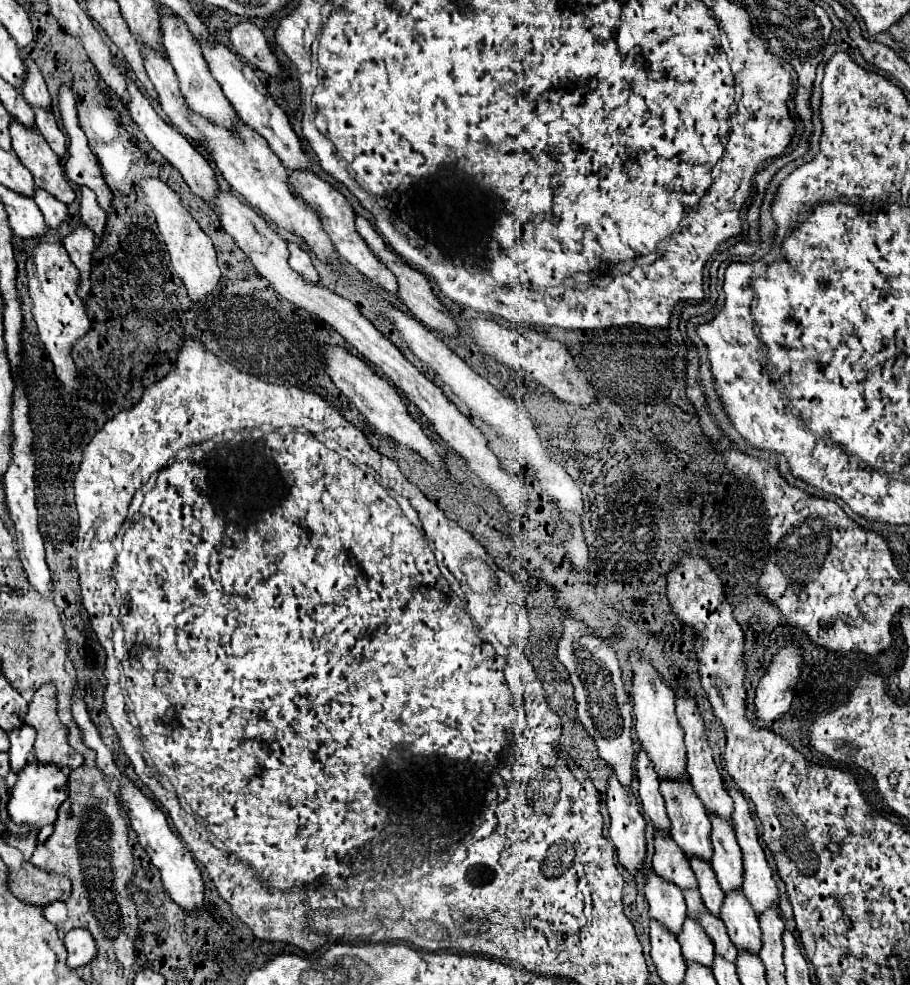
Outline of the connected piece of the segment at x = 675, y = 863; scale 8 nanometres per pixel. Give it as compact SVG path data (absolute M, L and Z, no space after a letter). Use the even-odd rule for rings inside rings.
M656 833L654 845L654 873L664 881L674 883L678 889L698 889L698 881L690 869L690 863L684 857L684 853L680 853L680 849L672 845L672 837L668 833Z

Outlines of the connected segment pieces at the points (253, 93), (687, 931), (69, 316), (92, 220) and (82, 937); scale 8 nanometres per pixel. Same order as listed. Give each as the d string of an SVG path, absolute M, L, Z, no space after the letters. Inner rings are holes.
M198 39L198 43L200 43L202 55L204 55L204 59L206 59L208 67L210 67L212 77L220 83L226 99L232 103L232 107L236 109L240 119L246 125L252 125L252 129L256 129L256 133L260 133L268 141L270 149L280 157L284 167L288 167L288 169L308 169L308 157L302 151L298 135L292 131L286 113L268 95L264 83L256 77L254 69L250 65L246 65L236 53L232 53L228 47L224 47L218 41Z
M686 919L684 933L680 933L678 941L682 947L682 955L688 963L712 967L714 961L712 941L708 941L708 935L704 933L704 929L700 929L700 925L692 925L692 921Z
M38 243L32 247L32 255L26 261L26 275L28 275L28 293L32 299L32 315L38 325L40 341L44 343L54 363L56 377L62 381L62 385L66 385L68 391L76 391L78 381L76 381L76 367L70 359L70 347L90 329L90 321L84 313L82 299L76 293L78 271L72 265L62 243Z
M80 187L80 193L82 193L80 195L80 219L84 225L88 225L96 233L96 237L100 237L104 231L106 213L96 203L96 195L88 187Z
M72 929L64 937L66 949L68 949L68 967L78 969L92 961L96 955L96 943L92 935L86 929Z

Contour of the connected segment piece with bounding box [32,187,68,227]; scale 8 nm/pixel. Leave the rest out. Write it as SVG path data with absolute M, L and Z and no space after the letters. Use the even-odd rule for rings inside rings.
M34 189L34 203L38 205L38 209L44 213L44 219L46 219L46 225L48 227L58 227L66 215L68 215L68 209L64 203L60 203L56 197L52 197L50 193L46 193L44 189Z

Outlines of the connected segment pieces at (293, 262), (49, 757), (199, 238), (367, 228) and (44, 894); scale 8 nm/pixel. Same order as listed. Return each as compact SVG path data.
M288 243L288 251L290 251L290 267L298 273L302 273L308 281L318 283L318 273L310 261L310 255L306 251L302 251L296 243Z
M42 685L34 693L32 703L28 705L28 715L24 723L36 729L34 757L38 763L56 765L60 769L78 769L84 763L84 759L66 743L64 725L60 725L60 719L56 717L54 691L56 689L52 689L52 685Z
M144 177L138 183L138 189L144 195L144 203L156 215L158 231L160 231L166 247L168 247L170 261L172 261L178 277L184 281L184 285L188 289L188 295L196 303L202 303L206 293L216 289L216 285L220 281L220 269L218 269L218 263L216 263L216 251L212 247L210 237L200 229L200 225L194 221L194 217L182 207L180 197L164 181L160 181L158 177Z
M356 215L354 225L356 225L356 231L360 233L360 237L362 237L362 239L366 241L366 245L370 247L370 251L380 259L382 265L386 265L388 271L394 273L396 283L398 283L398 291L396 291L396 295L398 295L400 303L402 303L402 305L404 305L404 307L406 307L418 321L422 321L426 327L444 331L444 333L448 333L448 335L454 335L454 333L458 331L458 325L450 319L450 315L444 311L444 307L442 307L442 303L438 301L438 297L432 293L432 287L430 287L428 279L426 279L420 271L416 271L416 269L412 269L408 263L404 263L400 257L396 257L396 253L392 253L392 251L386 247L384 239L374 231L374 227L370 225L370 221L366 221L364 217Z
M22 863L20 869L10 869L8 887L14 893L14 897L32 905L64 901L64 897L68 897L70 893L70 881L66 877L54 875L52 889L52 875L36 869L32 863Z

